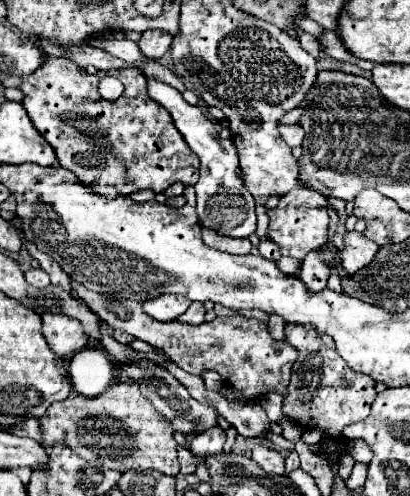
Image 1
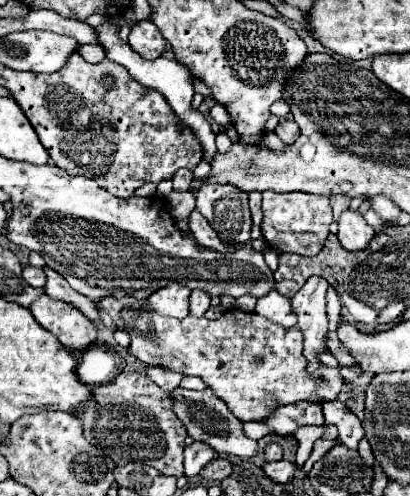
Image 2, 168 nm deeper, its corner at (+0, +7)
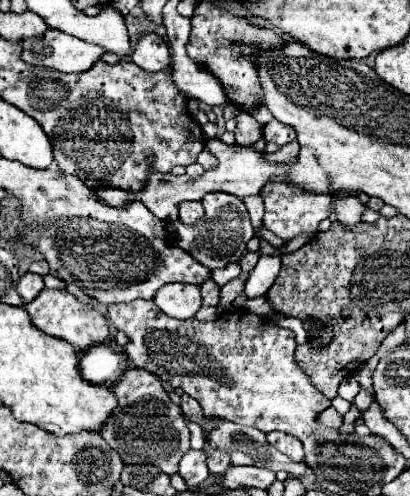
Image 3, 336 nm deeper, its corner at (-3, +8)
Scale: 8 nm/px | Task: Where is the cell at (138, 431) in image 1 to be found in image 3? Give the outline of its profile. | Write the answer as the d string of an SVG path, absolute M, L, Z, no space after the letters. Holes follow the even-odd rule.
M128 368L114 384L114 394L118 406L98 434L122 456L124 464L152 464L168 476L176 474L180 458L190 450L190 430L182 410L168 398L162 382L142 368Z

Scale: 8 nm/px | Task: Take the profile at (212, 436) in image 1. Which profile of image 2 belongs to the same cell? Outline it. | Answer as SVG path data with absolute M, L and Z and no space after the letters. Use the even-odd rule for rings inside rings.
M191 443L185 447L185 477L197 477L201 469L213 459L213 449L203 443Z

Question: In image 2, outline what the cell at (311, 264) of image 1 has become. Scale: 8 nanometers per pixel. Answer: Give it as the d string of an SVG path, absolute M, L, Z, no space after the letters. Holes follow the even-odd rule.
M311 277L291 299L293 313L299 317L299 329L305 337L305 351L303 355L309 359L307 371L315 371L321 363L317 359L319 351L325 349L327 341L327 313L325 313L325 293L329 283L323 277Z

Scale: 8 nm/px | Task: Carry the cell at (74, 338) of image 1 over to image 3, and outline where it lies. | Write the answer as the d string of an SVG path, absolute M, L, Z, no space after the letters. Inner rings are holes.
M44 288L30 304L26 304L26 310L36 328L40 328L44 334L70 342L76 350L86 350L108 338L108 320L100 312L96 312L92 306L78 302L72 294L64 290Z

